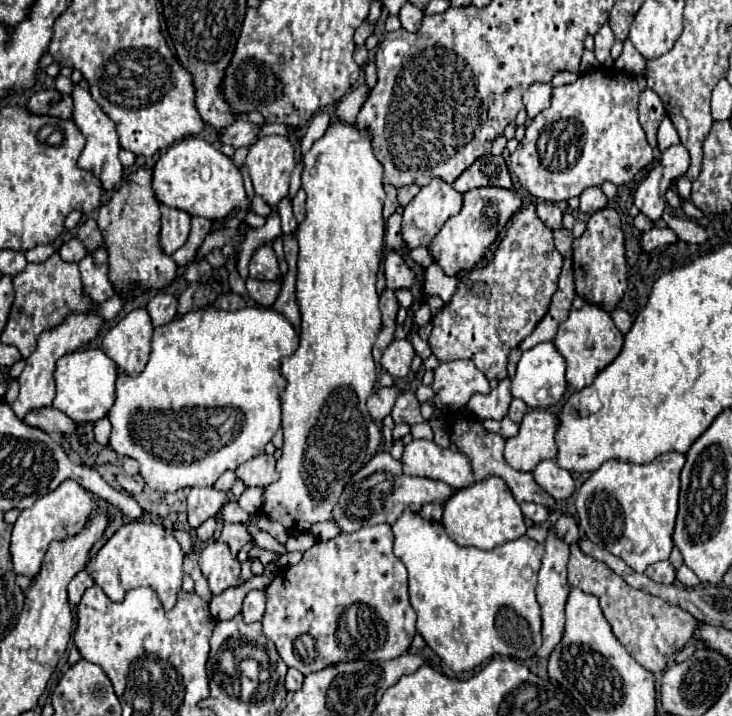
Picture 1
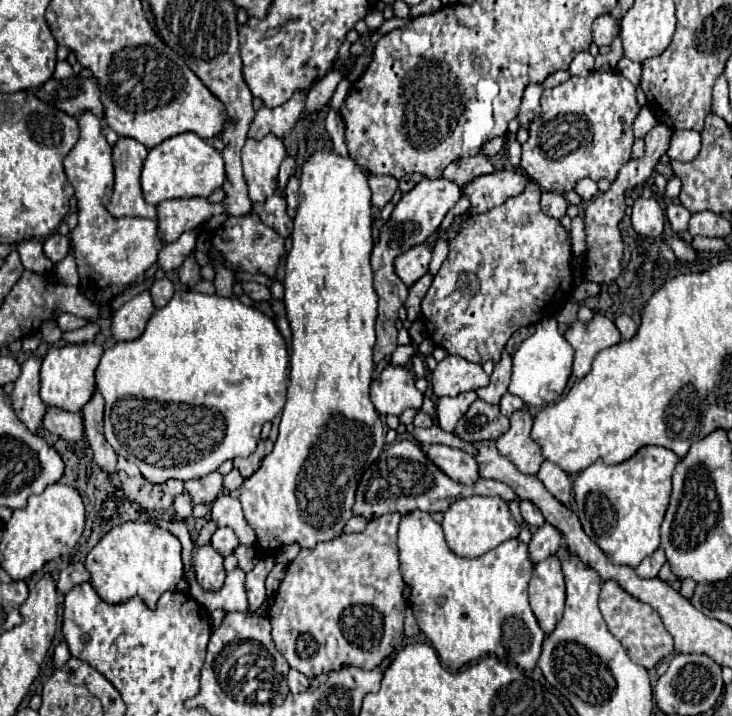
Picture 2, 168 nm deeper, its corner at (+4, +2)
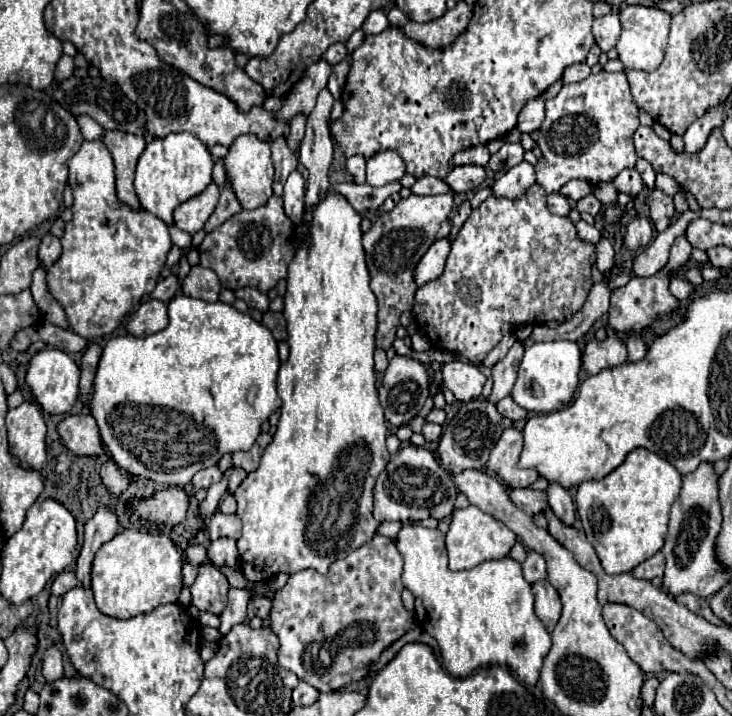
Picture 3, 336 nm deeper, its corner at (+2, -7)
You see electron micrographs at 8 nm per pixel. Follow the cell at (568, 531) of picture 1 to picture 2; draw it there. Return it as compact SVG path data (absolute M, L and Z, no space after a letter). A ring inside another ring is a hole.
M545 523L543 527L539 527L531 541L529 541L529 559L531 563L541 563L547 557L551 557L563 543L563 537L559 535L559 531L555 527L551 527L549 523Z

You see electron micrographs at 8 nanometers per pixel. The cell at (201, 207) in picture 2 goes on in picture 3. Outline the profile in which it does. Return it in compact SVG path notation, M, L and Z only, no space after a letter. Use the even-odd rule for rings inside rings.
M211 184L205 192L201 192L199 196L195 196L175 208L175 212L173 212L175 226L189 234L199 232L205 226L205 222L209 220L209 216L213 214L217 200L219 200L219 188L215 184Z

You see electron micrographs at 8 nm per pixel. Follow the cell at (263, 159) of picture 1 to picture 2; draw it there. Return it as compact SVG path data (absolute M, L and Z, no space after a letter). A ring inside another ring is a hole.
M265 135L261 141L247 139L241 161L253 203L265 203L275 191L279 165L285 157L285 145L275 135Z

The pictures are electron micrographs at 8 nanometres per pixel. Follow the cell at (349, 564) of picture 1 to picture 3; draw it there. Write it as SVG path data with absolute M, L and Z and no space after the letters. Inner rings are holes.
M373 536L361 548L353 550L341 560L335 560L329 566L329 572L323 576L317 570L301 570L291 574L287 584L273 598L271 610L271 630L279 638L279 664L285 670L291 670L299 680L315 686L319 692L335 692L349 684L355 684L365 678L369 664L375 664L383 650L387 650L395 640L405 632L415 628L415 616L407 612L401 604L401 572L403 558L395 542L387 536Z

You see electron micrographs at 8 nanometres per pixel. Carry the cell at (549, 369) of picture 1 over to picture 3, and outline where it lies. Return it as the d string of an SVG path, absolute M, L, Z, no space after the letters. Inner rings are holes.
M555 340L555 342L535 342L525 350L519 366L519 378L513 386L511 398L529 412L553 412L561 410L573 398L579 386L581 370L581 350L575 342Z

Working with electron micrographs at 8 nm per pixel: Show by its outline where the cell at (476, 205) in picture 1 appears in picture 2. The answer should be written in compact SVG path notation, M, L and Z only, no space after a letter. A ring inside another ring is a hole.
M503 169L473 179L463 191L471 199L471 213L483 213L495 205L505 203L509 197L521 195L527 181L529 181L527 175Z

